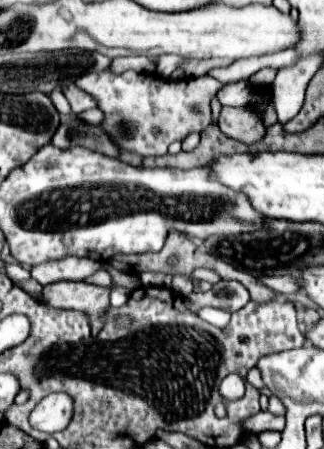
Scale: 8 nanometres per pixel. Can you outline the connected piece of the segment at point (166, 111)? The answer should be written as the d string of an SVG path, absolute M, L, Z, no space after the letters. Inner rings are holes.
M136 71L90 73L82 75L76 85L98 101L98 107L106 115L102 127L118 143L118 147L136 151L142 157L166 155L170 143L184 139L192 131L200 133L206 129L210 125L210 99L222 87L222 83L210 75L166 81L158 75ZM194 107L200 107L200 111L194 111Z

